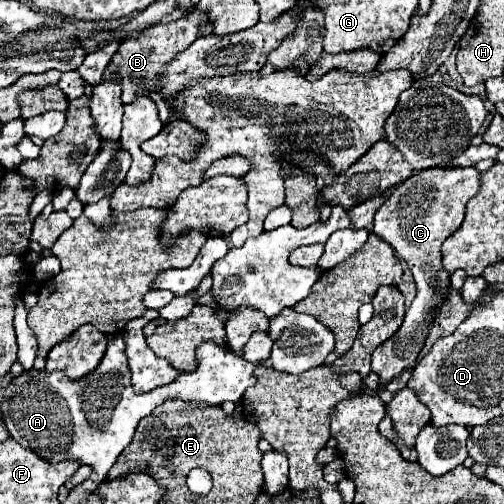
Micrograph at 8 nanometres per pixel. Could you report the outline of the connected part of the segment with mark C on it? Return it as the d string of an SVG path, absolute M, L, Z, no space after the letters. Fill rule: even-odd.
M475 167L457 169L425 169L401 183L393 195L377 209L373 221L373 233L387 241L397 255L401 255L417 283L417 295L405 313L399 331L381 343L371 361L371 371L381 379L393 379L407 369L413 369L417 357L425 345L433 323L433 311L437 311L441 299L451 291L451 275L441 267L441 245L455 233L465 217L465 203L479 189L479 171Z

